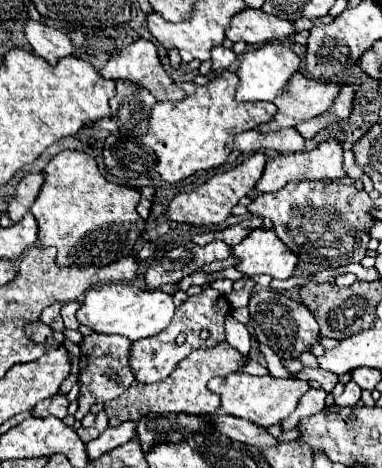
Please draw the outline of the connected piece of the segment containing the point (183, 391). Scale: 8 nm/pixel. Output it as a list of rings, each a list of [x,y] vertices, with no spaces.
[[[220,343],[212,349],[198,349],[192,351],[186,359],[182,359],[176,369],[160,383],[148,385],[148,383],[132,383],[128,391],[124,391],[120,397],[104,403],[104,411],[108,415],[110,427],[118,427],[124,421],[138,421],[144,415],[150,413],[190,413],[190,415],[204,415],[214,413],[220,407],[220,397],[208,389],[208,381],[212,377],[224,377],[228,373],[240,371],[248,363],[248,355],[238,353],[228,343]]]

